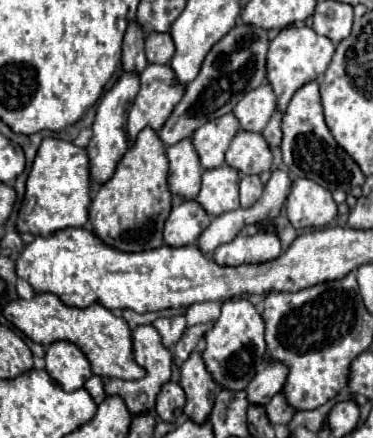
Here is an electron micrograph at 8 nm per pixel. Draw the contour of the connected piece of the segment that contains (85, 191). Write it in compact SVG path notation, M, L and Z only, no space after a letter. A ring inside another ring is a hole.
M45 137L33 161L27 177L27 193L23 207L17 217L17 229L21 233L31 231L33 235L49 237L55 231L67 227L85 227L87 209L91 203L91 173L87 149L73 145L71 141Z

